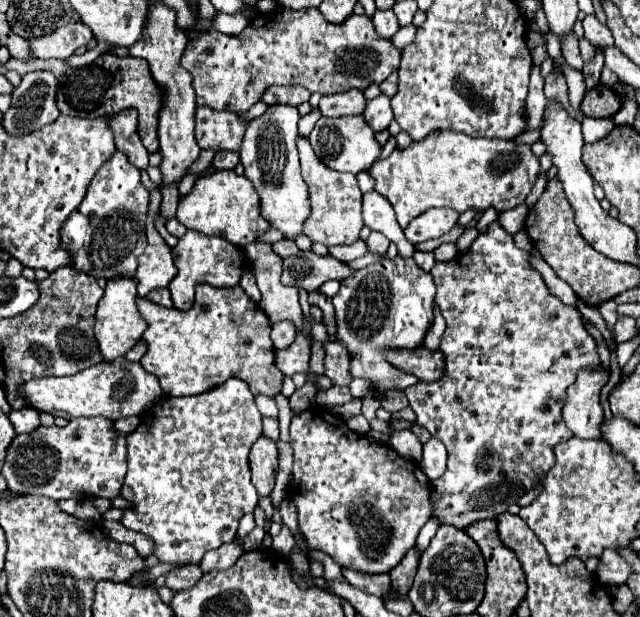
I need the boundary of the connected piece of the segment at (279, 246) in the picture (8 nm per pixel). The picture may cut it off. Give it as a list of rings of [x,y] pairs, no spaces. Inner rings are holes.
[[[282,239],[282,241],[274,243],[272,249],[274,249],[274,253],[278,253],[280,257],[292,257],[292,255],[296,255],[296,253],[300,251],[300,249],[296,247],[296,243],[290,241],[290,239]]]

